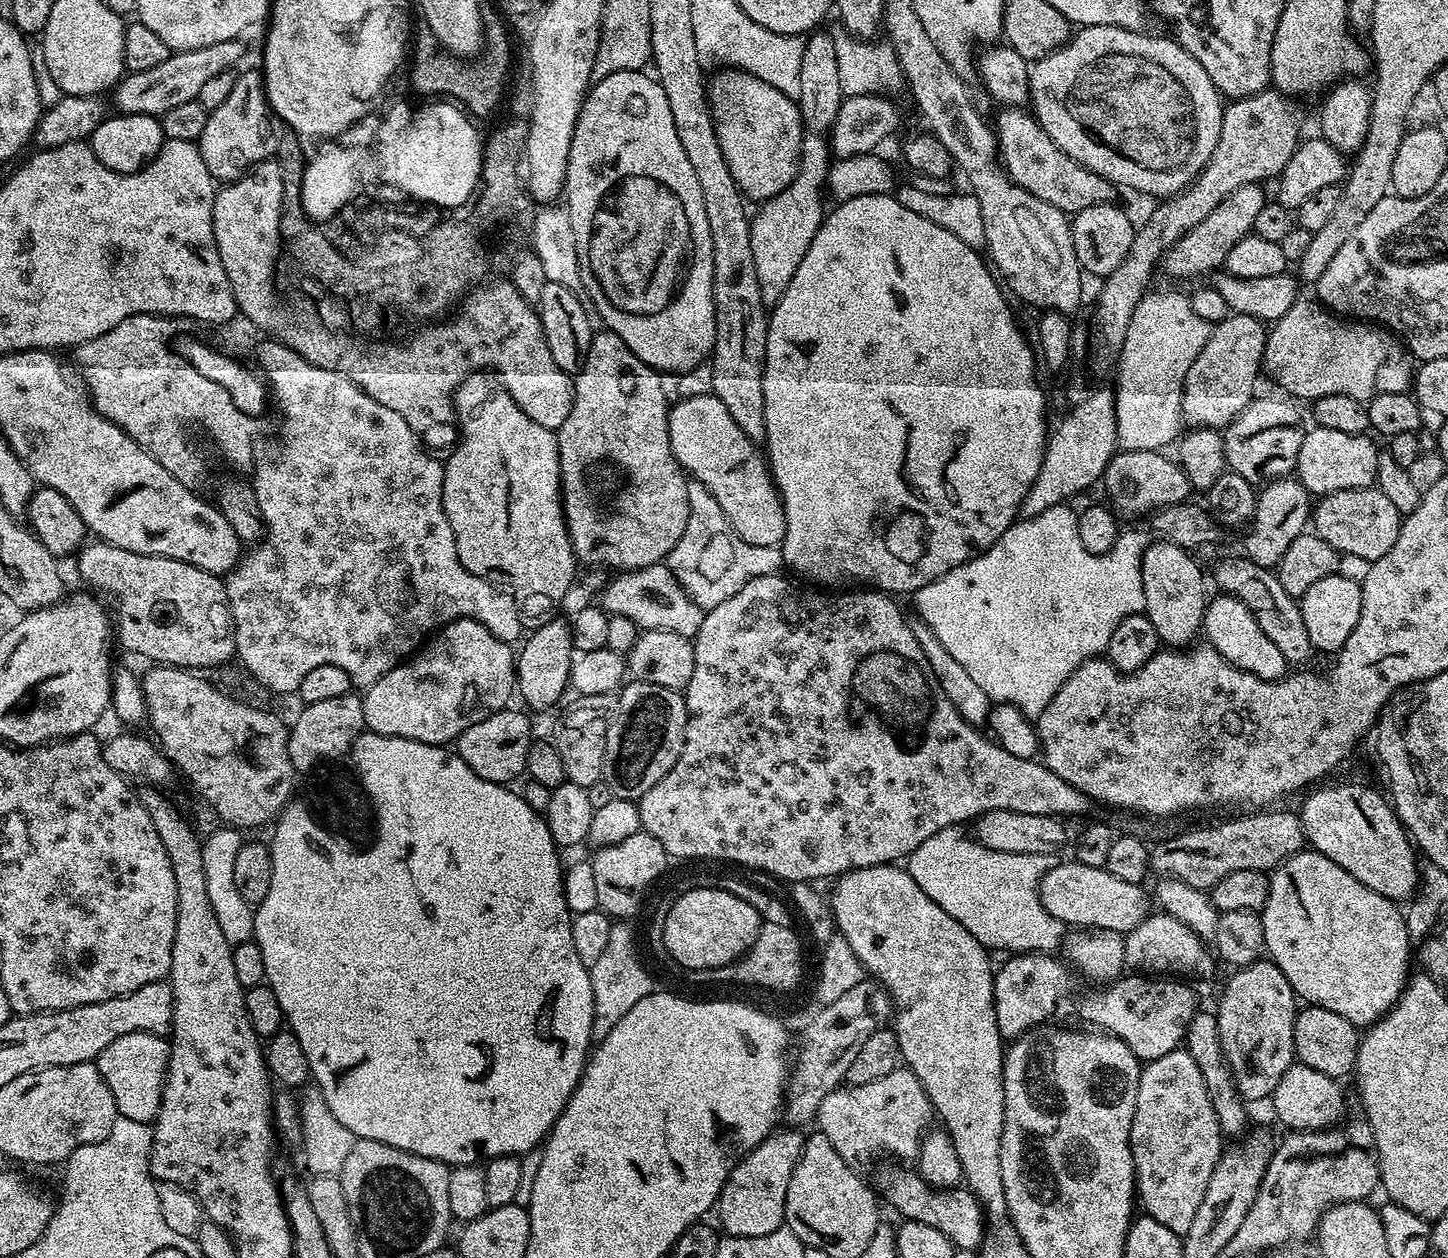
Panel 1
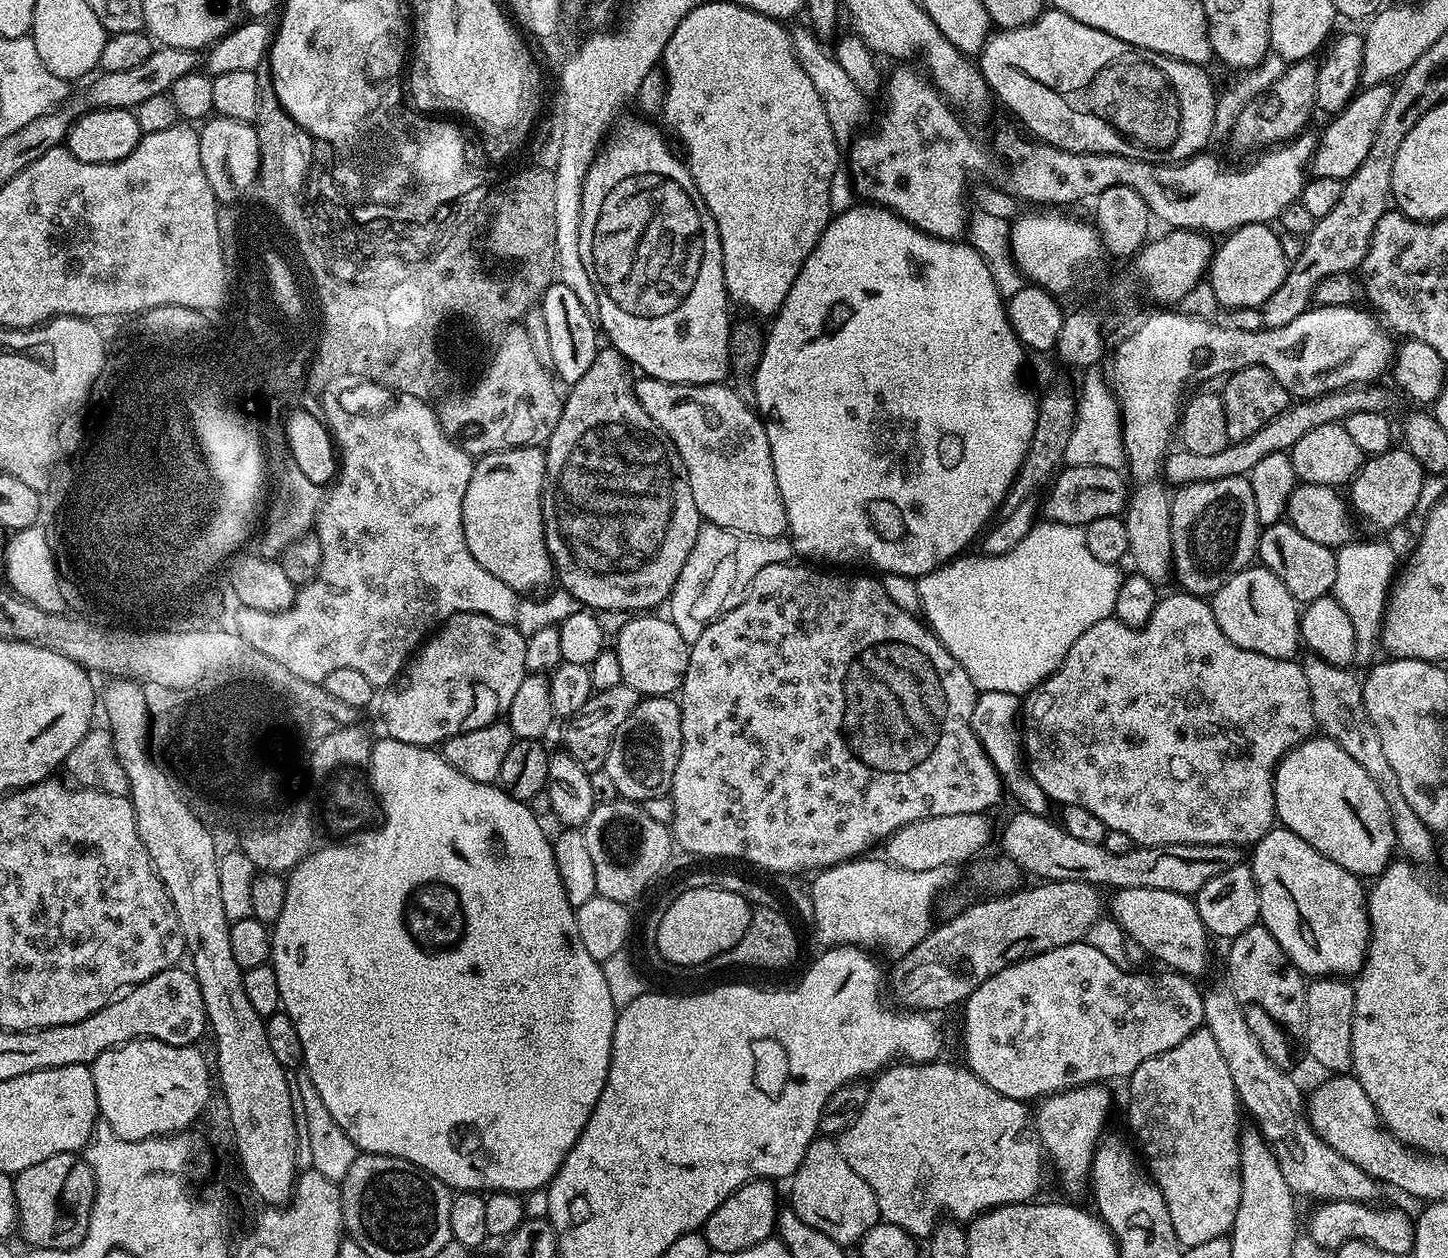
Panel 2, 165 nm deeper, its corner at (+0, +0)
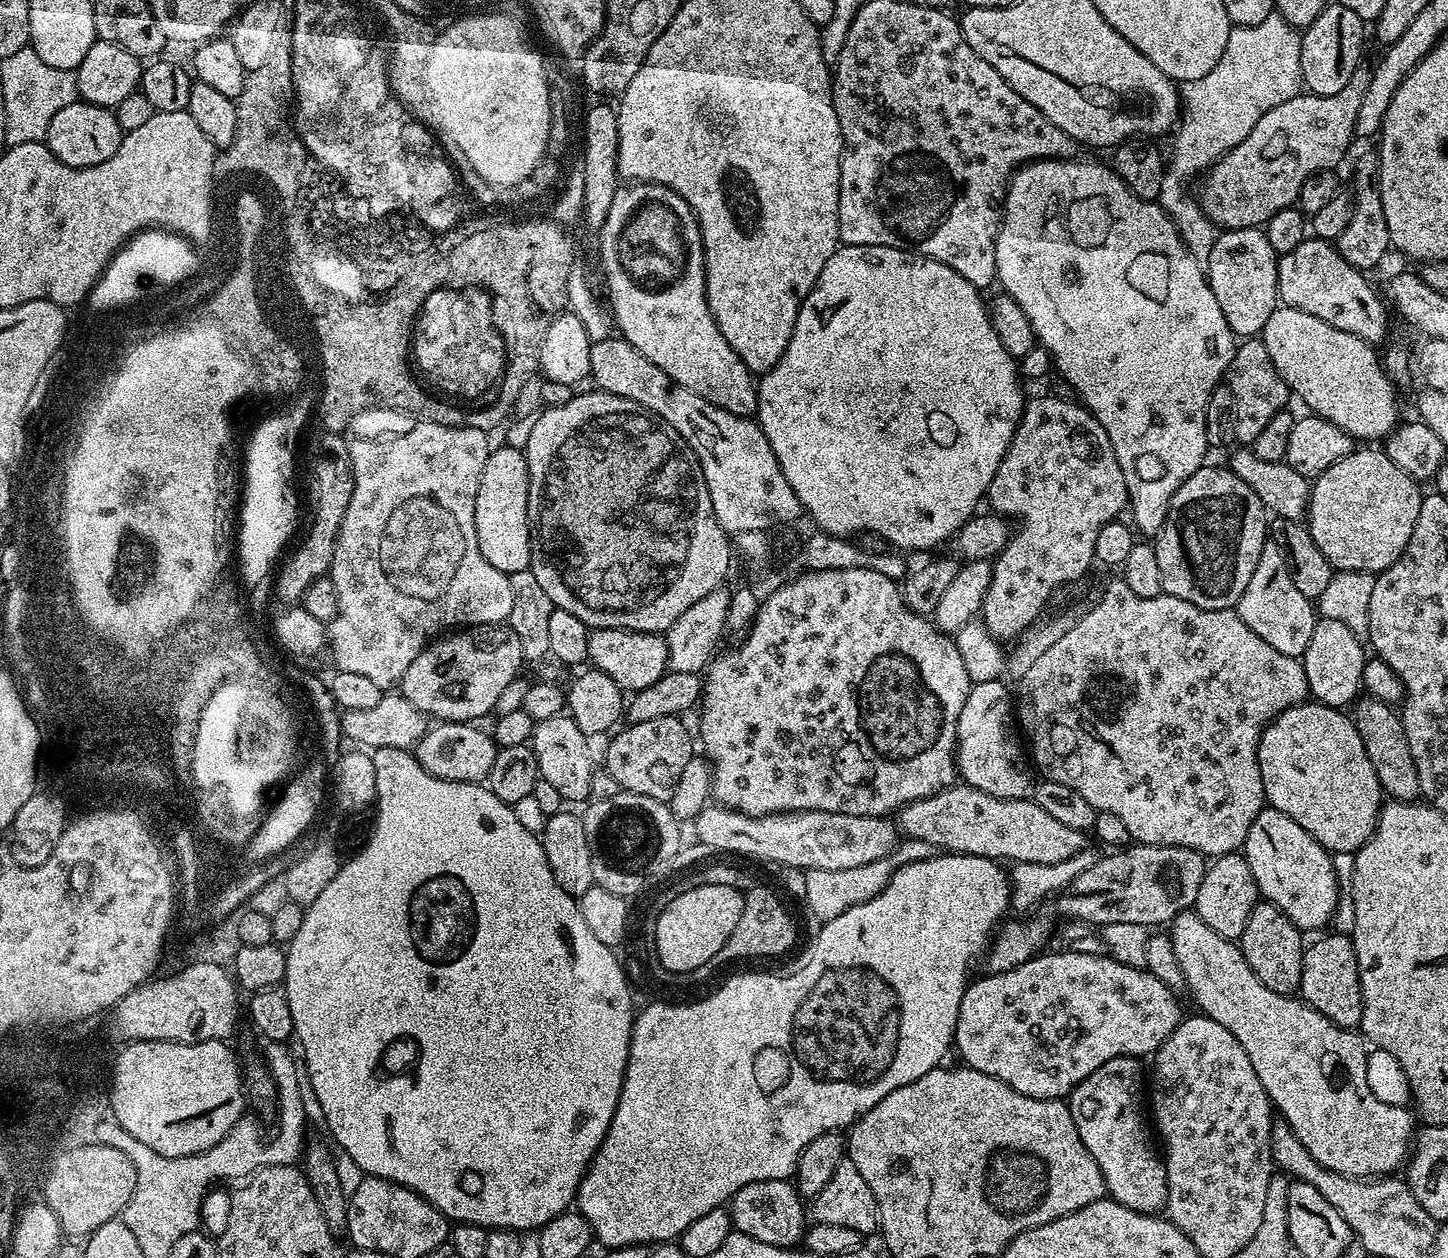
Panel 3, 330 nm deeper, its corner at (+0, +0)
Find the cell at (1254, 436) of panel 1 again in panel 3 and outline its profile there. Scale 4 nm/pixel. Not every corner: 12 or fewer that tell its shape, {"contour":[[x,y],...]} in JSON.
{"contour":[[1260,338],[1226,373],[1236,440],[1250,446],[1285,411],[1288,384]]}

